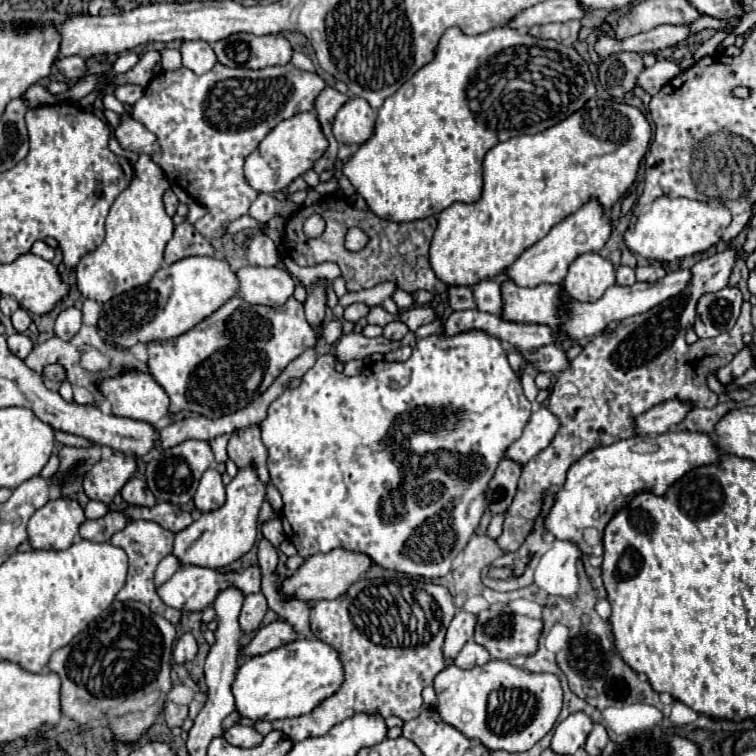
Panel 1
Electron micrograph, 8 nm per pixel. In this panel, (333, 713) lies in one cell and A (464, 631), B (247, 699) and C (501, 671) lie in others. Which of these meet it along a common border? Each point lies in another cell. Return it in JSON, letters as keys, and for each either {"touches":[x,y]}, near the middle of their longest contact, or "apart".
{"A":{"touches":[444,637]},"B":{"touches":[332,694]},"C":{"touches":[439,673]}}

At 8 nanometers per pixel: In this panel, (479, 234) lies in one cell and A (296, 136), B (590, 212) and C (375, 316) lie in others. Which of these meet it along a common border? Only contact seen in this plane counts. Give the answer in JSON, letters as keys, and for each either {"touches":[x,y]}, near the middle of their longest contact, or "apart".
{"A":"apart","B":{"touches":[557,224]},"C":"apart"}

